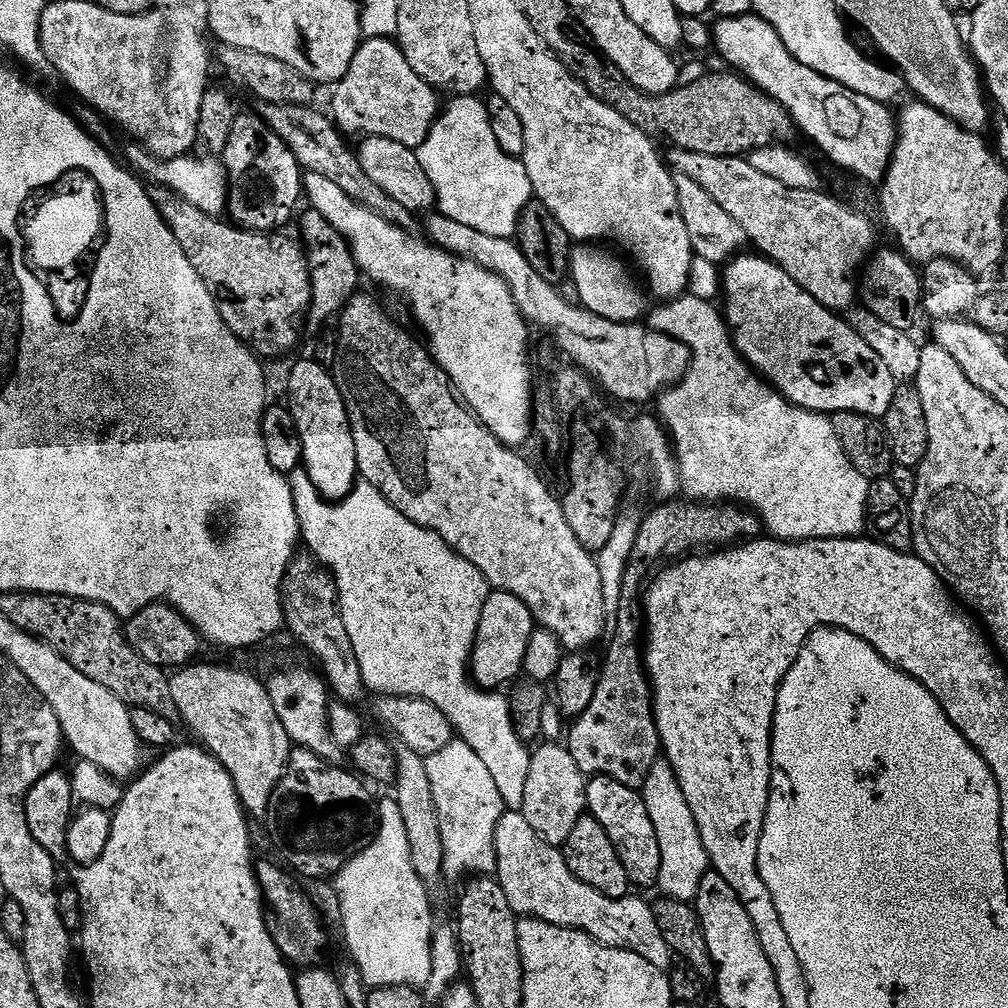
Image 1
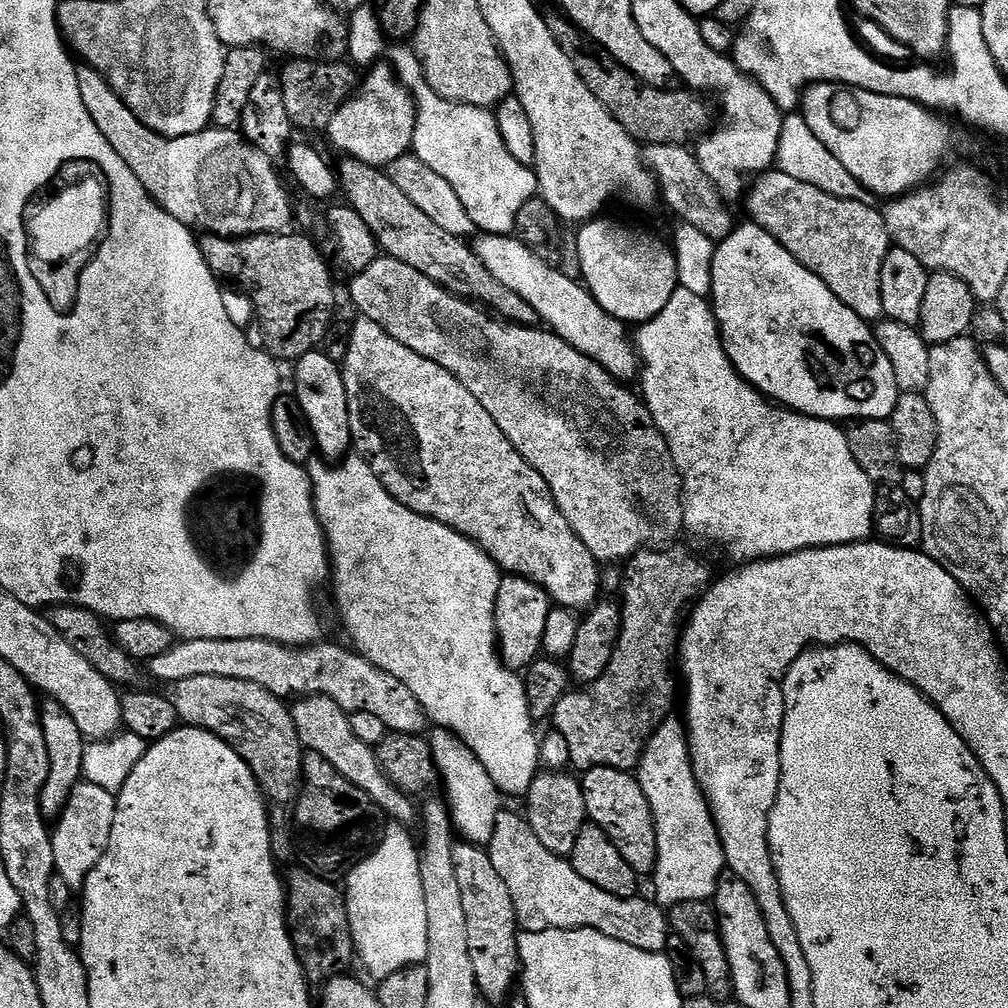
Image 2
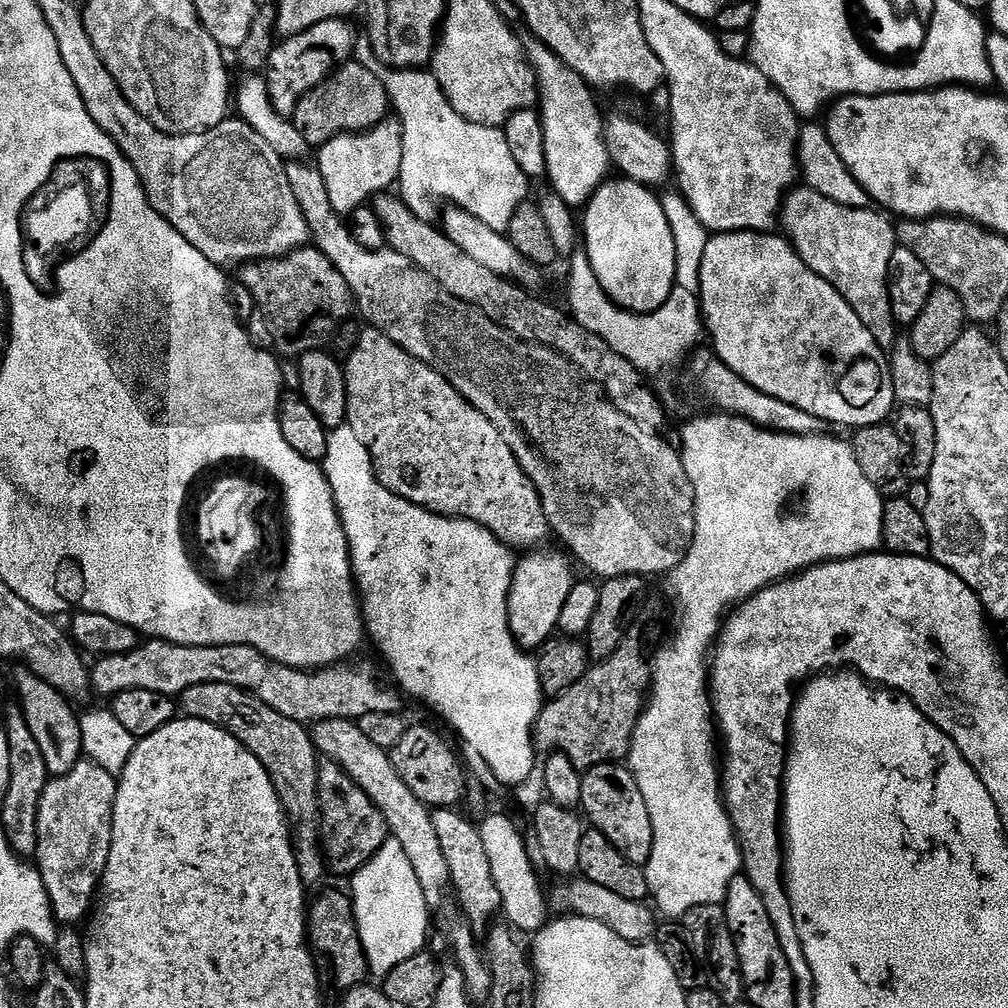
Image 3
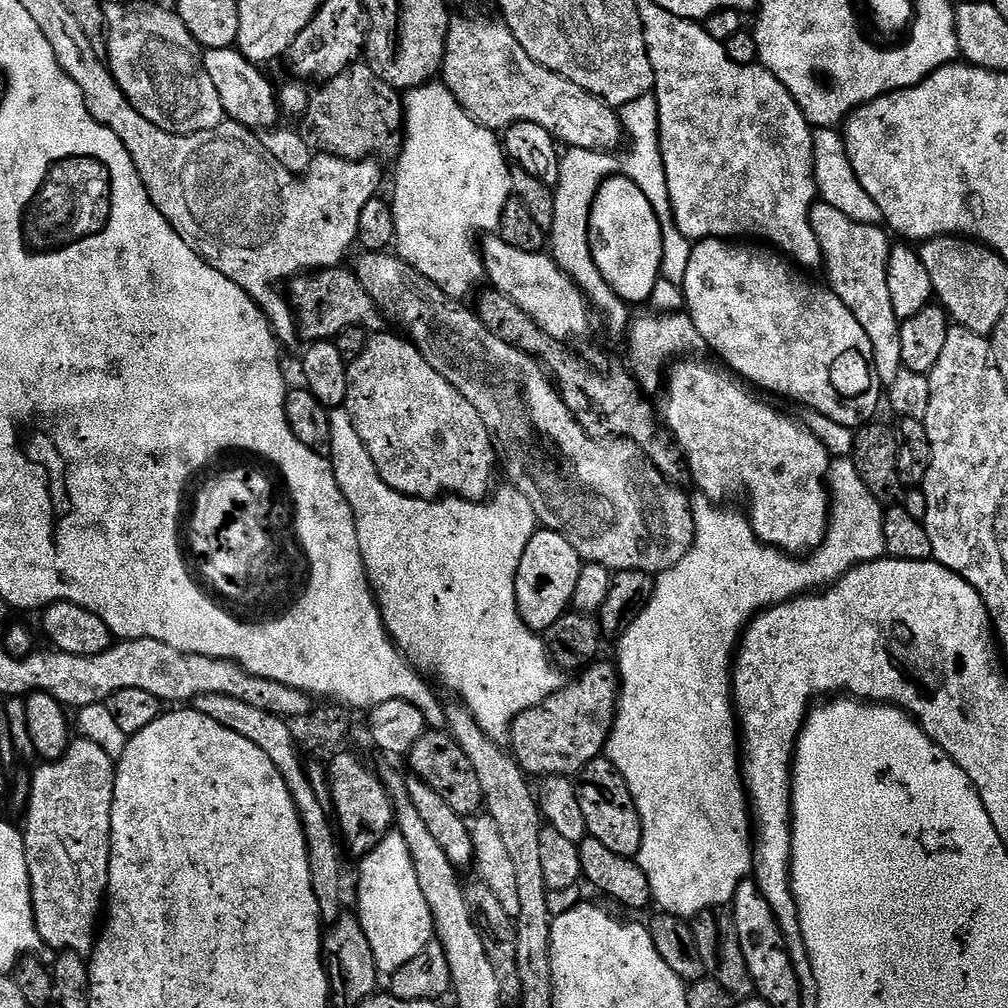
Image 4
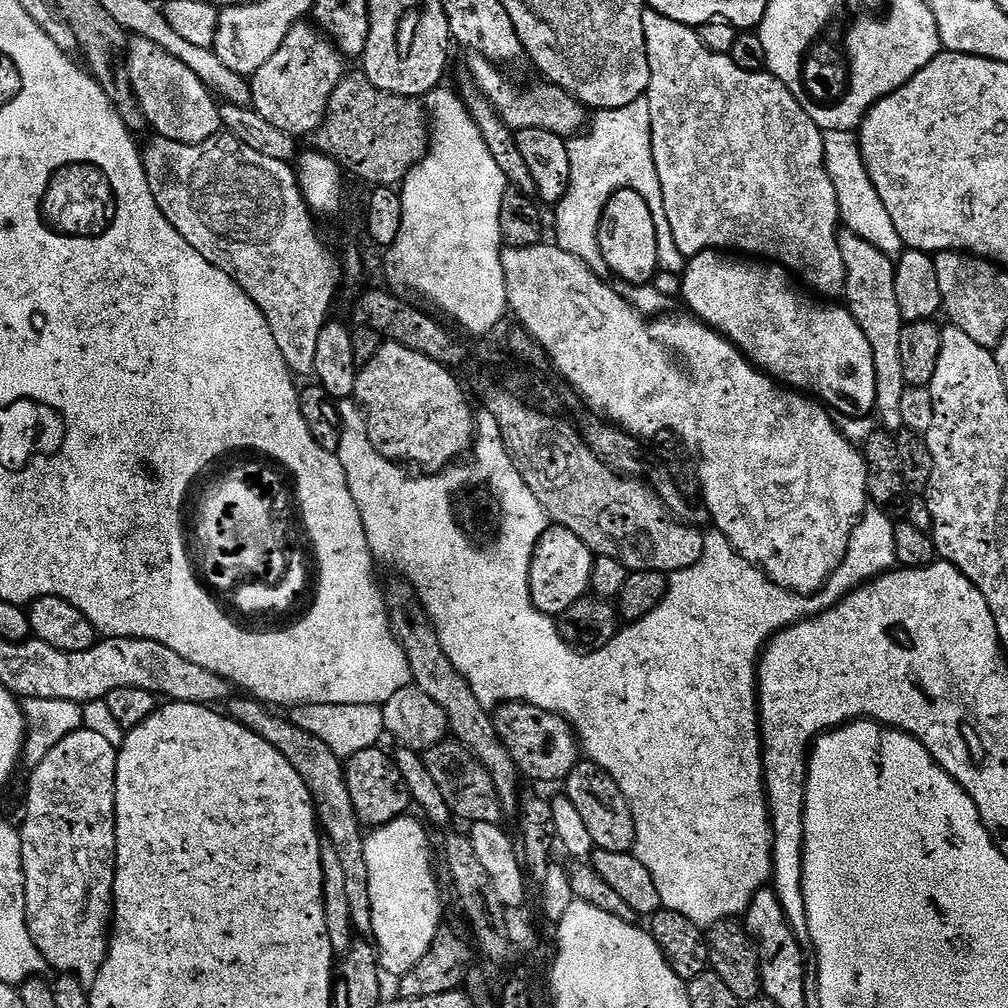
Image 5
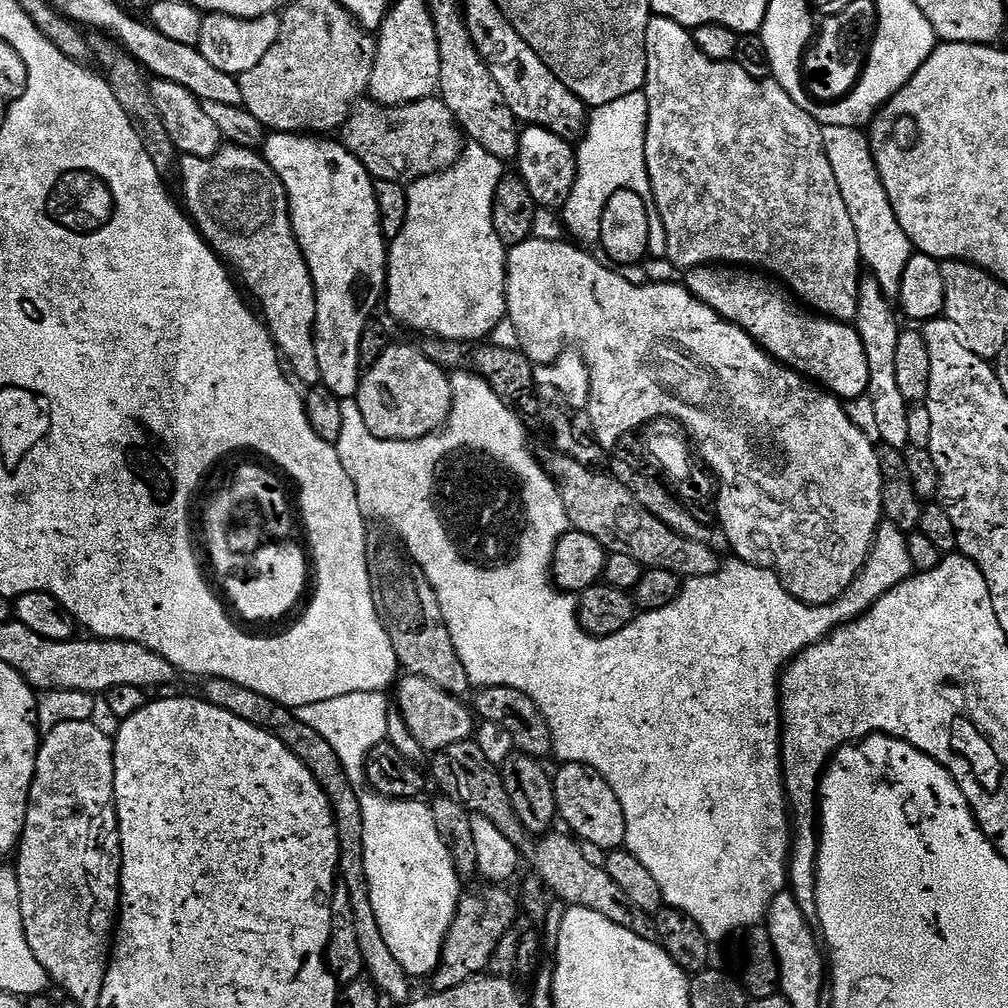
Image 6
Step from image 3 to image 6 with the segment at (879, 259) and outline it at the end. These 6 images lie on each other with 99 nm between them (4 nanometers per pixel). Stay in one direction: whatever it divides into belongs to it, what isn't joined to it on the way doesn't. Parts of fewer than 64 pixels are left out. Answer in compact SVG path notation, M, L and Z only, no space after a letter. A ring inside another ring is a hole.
M871 274L865 275L863 279L860 281L860 293L858 294L858 310L856 311L856 319L854 321L854 327L856 329L856 333L860 335L862 338L862 346L866 350L866 362L870 366L870 378L868 379L868 390L866 395L868 396L870 403L872 406L874 406L875 411L875 420L878 425L878 434L880 435L880 444L885 444L886 446L894 446L895 448L899 448L901 450L909 447L908 439L910 438L910 420L908 418L908 410L909 410L909 403L907 400L904 400L902 398L902 394L898 391L898 381L894 379L894 361L896 352L898 351L898 338L900 337L901 331L902 331L902 325L899 324L898 321L896 321L897 313L894 311L892 313L892 308L890 305L889 297L885 296L884 291L882 290L882 286L878 286L878 282L874 277L872 277Z

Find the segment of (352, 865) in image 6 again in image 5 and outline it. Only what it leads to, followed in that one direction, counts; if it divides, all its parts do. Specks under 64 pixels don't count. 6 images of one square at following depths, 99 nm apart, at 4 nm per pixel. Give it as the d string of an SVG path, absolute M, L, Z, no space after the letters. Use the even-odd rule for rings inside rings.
M236 694L227 701L226 714L234 722L246 726L254 734L266 738L294 770L306 782L306 790L310 790L312 801L316 807L316 819L320 821L323 835L334 846L338 859L344 867L346 895L350 902L350 918L352 927L361 937L372 935L372 911L370 910L370 870L366 870L366 839L365 825L360 823L360 815L350 799L350 786L346 786L344 773L345 761L322 738L314 738L310 730L302 730L302 726L294 726L287 716L279 716L279 711L273 710L262 700L257 700L247 694Z

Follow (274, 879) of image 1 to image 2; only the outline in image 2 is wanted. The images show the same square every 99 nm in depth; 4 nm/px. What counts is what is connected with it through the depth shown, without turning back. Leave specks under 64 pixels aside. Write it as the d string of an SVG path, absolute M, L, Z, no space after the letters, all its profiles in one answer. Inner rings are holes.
M296 870L296 873L286 880L286 925L288 924L288 932L292 935L290 946L296 952L305 977L312 982L333 980L335 976L347 973L348 963L354 960L352 931L348 929L348 909L341 893L340 896L336 893L336 886L323 876L311 876L303 870Z

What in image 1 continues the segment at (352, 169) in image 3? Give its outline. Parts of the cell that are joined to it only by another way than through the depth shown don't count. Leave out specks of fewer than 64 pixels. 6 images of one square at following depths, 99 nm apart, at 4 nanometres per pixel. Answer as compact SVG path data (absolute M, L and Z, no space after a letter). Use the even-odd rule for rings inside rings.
M382 36L361 43L350 70L346 70L334 91L330 116L341 133L355 138L390 138L413 150L426 142L432 123L442 111L437 89L410 68L395 39Z

